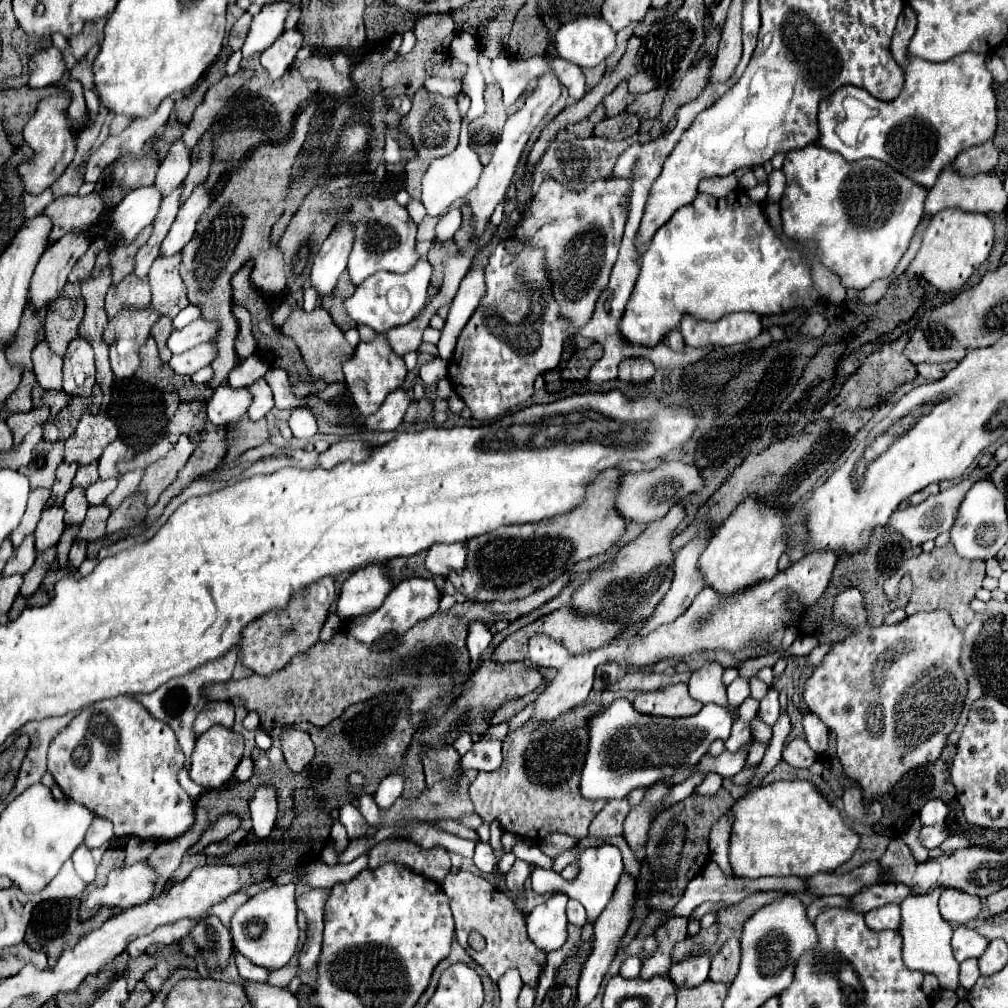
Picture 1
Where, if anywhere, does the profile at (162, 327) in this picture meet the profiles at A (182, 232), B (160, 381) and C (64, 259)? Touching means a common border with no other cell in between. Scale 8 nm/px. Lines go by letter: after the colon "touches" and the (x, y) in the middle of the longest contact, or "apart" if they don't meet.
A: apart
B: touches (158, 350)
C: apart

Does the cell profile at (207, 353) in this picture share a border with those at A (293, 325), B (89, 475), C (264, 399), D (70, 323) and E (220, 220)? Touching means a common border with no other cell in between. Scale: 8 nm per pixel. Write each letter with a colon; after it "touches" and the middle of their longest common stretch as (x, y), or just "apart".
A: apart
B: apart
C: apart
D: apart
E: touches (216, 352)

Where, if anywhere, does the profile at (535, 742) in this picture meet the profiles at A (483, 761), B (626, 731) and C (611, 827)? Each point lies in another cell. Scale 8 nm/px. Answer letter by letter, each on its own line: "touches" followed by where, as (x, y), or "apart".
A: touches (502, 755)
B: touches (585, 760)
C: touches (594, 817)

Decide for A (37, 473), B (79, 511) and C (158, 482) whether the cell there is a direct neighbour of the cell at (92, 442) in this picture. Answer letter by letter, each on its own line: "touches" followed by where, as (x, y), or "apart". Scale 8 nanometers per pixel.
A: touches (64, 450)
B: apart
C: apart

